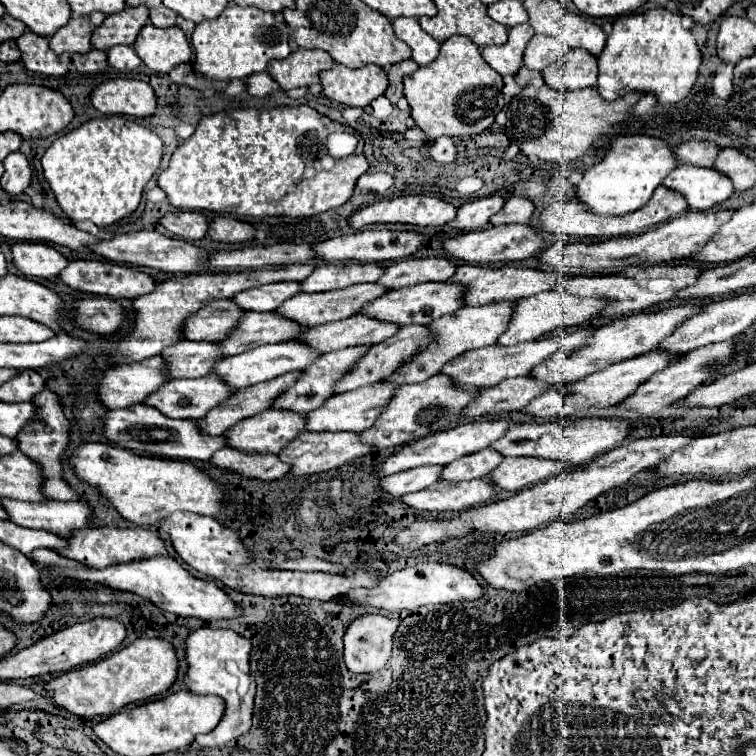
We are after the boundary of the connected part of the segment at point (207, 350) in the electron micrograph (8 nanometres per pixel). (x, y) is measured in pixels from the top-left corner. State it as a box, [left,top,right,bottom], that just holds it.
[162,340,224,378]

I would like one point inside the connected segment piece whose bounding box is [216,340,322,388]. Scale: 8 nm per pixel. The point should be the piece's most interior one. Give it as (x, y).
(266, 362)

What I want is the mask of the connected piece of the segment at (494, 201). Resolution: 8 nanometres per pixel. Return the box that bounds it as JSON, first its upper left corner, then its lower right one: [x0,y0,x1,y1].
[448,196,504,232]

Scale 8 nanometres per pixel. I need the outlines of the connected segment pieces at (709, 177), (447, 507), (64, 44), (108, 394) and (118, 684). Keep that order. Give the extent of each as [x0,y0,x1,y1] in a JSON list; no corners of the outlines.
[[662,164,734,210],[402,478,498,512],[50,12,106,54],[98,356,170,408],[44,638,178,718]]

